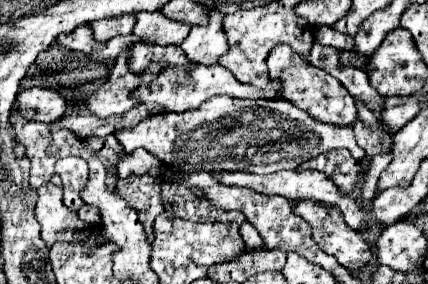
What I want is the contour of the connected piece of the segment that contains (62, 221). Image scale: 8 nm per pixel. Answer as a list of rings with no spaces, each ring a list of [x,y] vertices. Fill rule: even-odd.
[[[44,184],[38,190],[36,220],[42,226],[40,236],[46,248],[52,248],[54,242],[88,240],[90,236],[100,234],[98,226],[85,224],[82,220],[78,220],[77,212],[70,210],[62,202],[62,188],[54,184]]]

